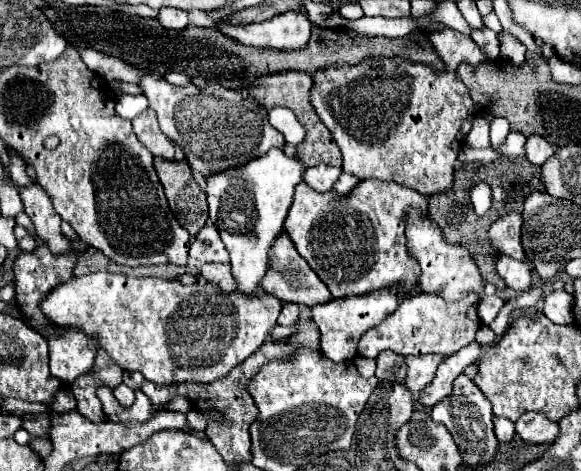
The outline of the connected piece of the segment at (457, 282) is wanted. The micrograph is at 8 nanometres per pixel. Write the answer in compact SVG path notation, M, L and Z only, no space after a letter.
M407 208L405 210L405 236L407 236L407 254L415 258L421 266L421 272L417 276L417 288L425 294L439 294L447 302L455 302L465 298L469 292L475 292L479 298L483 296L485 280L481 278L481 272L471 258L469 250L459 246L459 244L449 244L439 226L431 222L429 216L421 216L417 208Z

